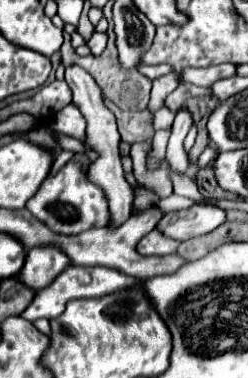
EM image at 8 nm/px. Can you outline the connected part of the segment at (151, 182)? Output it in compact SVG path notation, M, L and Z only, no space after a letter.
M139 142L131 146L131 160L133 160L133 174L135 180L145 186L147 190L151 190L153 194L157 194L159 198L167 198L173 194L173 186L171 180L167 178L165 172L153 172L147 168L147 148L151 144L149 142Z

